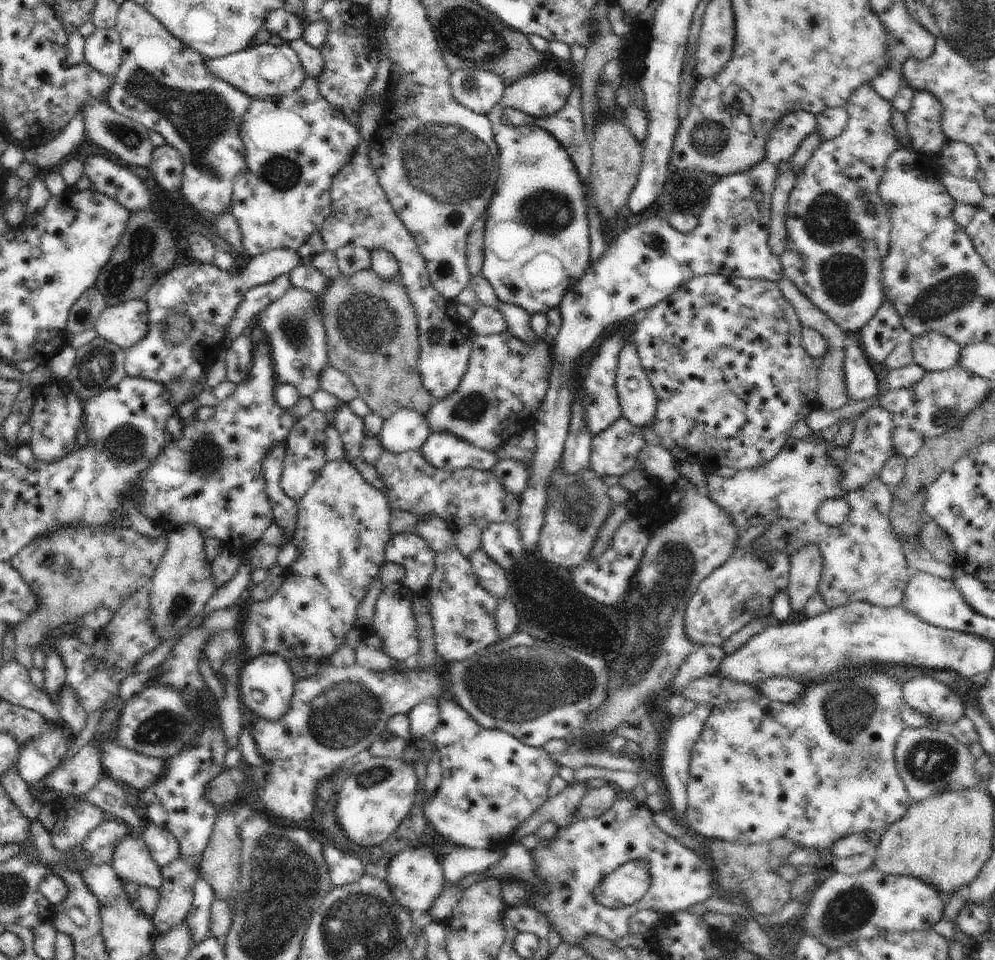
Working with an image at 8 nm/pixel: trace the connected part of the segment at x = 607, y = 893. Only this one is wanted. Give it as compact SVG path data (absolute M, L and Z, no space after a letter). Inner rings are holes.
M644 861L620 866L594 889L595 899L605 907L621 909L638 902L650 886L650 873Z

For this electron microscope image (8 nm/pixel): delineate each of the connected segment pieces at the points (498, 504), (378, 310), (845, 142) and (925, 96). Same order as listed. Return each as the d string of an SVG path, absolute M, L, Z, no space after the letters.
M420 449L402 454L383 450L375 467L388 485L386 496L392 512L436 515L454 530L472 523L485 529L491 524L517 522L520 498L507 493L491 471L466 467L451 473L428 464Z
M371 268L352 276L341 274L320 298L327 334L328 364L348 375L357 388L358 396L370 407L371 412L381 416L384 421L400 409L414 409L426 415L436 400L424 388L417 369L421 346L416 311L398 279L383 279Z
M864 83L862 86L859 86L852 93L845 106L849 114L846 128L838 138L823 142L812 155L812 158L806 163L803 171L799 175L796 175L795 185L789 194L786 209L787 217L785 225L787 228L787 241L785 242L785 251L779 256L784 276L790 279L798 287L798 290L814 303L814 306L817 306L832 322L843 328L853 338L856 338L859 332L870 322L870 319L877 313L880 305L885 300L885 292L881 281L881 266L884 257L889 251L891 216L882 202L882 197L879 193L879 182L881 176L884 174L886 163L891 158L891 154L900 146L892 127L892 122L890 121L892 108L893 104L891 101L884 100L872 88L871 83Z
M915 91L911 107L905 114L910 147L914 151L932 156L932 154L939 154L942 147L947 144L948 138L941 127L943 112L943 104L931 92Z

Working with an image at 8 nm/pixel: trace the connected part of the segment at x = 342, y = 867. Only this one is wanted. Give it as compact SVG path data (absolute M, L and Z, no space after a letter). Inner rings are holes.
M324 842L323 857L328 867L330 887L345 887L358 882L365 870L362 862L354 856L342 854L342 851Z

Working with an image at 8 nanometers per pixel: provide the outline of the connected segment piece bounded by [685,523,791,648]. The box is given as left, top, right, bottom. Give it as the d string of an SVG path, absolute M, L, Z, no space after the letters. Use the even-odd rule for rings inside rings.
M762 523L741 532L730 558L700 583L685 610L686 636L696 646L710 645L723 648L723 644L748 623L772 616L774 596L784 594L789 585L791 562L785 552L771 553L764 559L755 556L753 542L759 539L769 526Z

